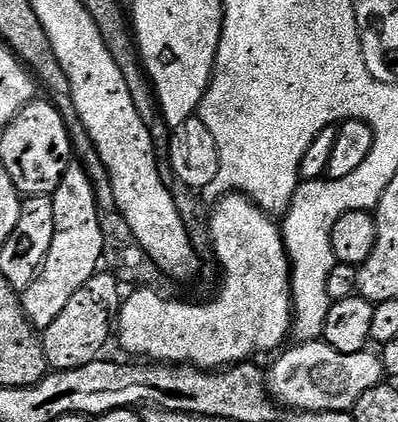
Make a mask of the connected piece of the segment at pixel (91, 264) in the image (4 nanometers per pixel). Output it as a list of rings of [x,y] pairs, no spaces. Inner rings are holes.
[[[72,162],[67,167],[65,178],[61,178],[61,186],[57,186],[51,201],[55,215],[53,246],[49,246],[49,254],[37,278],[21,294],[23,313],[36,330],[47,328],[49,322],[65,310],[69,298],[73,298],[73,294],[77,294],[77,290],[81,290],[81,286],[100,271],[103,260],[101,213],[95,201],[94,186],[80,163]]]

